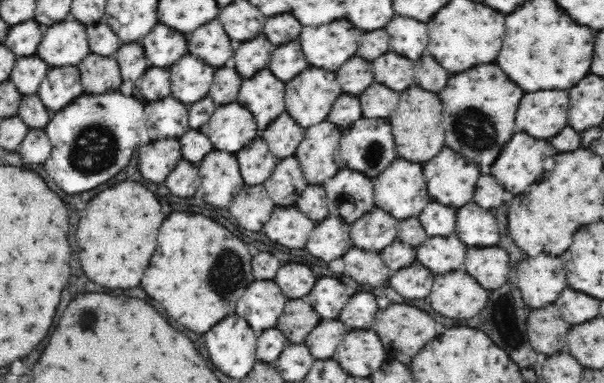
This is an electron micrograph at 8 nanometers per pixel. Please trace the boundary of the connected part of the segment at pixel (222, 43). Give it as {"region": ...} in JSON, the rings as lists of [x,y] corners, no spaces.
{"region":[[[211,20],[209,24],[187,34],[187,42],[189,52],[203,58],[211,66],[225,66],[225,62],[233,56],[231,40],[219,20]]]}

